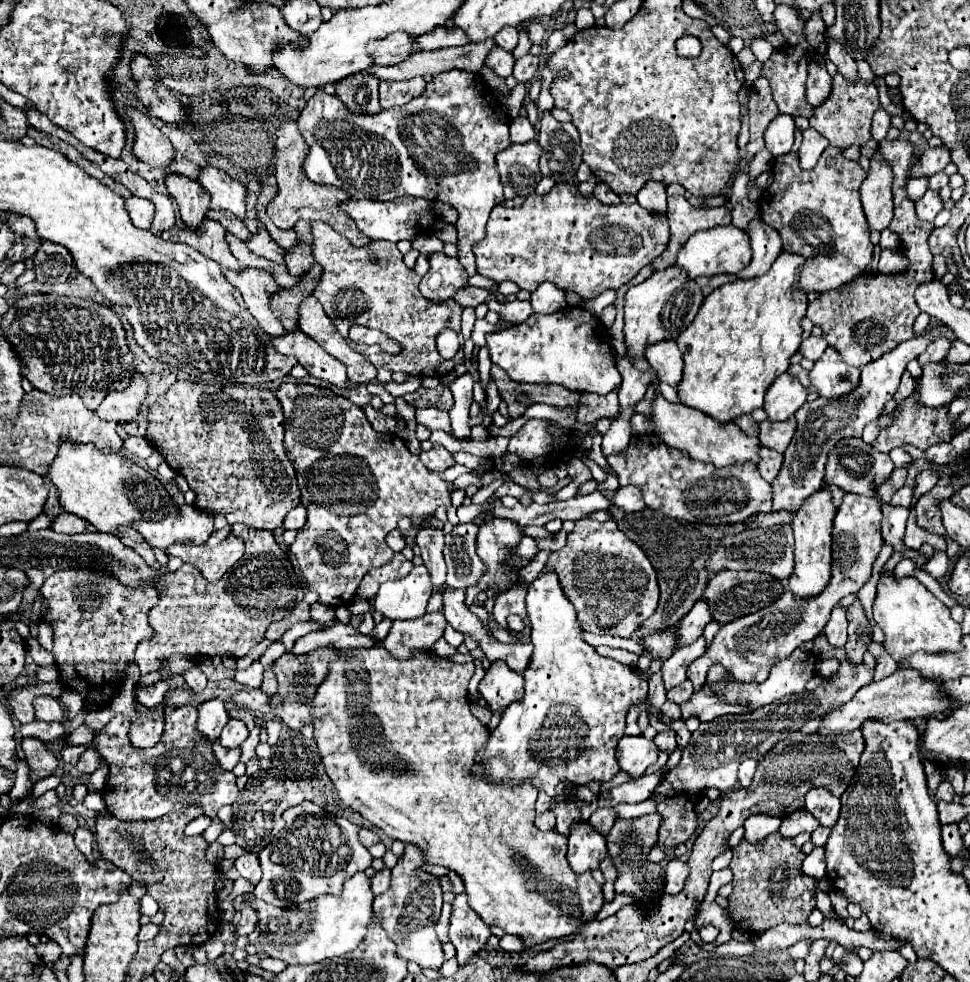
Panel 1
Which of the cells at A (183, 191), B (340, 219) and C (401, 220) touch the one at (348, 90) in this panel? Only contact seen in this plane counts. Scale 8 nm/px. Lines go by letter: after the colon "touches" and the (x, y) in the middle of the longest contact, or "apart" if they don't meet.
A: apart
B: apart
C: apart

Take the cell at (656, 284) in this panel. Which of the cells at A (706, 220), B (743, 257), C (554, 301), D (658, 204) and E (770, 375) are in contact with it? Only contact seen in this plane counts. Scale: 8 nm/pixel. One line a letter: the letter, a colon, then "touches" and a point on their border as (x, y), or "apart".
A: touches (665, 267)
B: touches (685, 271)
C: apart
D: apart
E: touches (693, 318)

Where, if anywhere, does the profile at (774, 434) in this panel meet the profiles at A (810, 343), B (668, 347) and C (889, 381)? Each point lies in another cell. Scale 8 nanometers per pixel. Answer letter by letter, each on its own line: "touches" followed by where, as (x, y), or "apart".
A: apart
B: apart
C: touches (793, 434)

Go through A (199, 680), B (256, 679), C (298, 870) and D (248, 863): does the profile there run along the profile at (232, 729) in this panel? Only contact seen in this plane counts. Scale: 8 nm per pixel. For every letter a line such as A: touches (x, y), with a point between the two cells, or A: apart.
A: apart
B: apart
C: apart
D: apart

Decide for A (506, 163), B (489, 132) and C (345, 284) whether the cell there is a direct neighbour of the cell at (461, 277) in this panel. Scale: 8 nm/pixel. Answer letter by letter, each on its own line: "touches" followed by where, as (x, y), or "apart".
A: apart
B: touches (463, 267)
C: touches (425, 296)

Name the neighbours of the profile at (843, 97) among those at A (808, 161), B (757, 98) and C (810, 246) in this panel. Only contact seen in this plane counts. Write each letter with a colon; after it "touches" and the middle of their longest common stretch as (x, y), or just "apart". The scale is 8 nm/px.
A: touches (820, 134)
B: apart
C: touches (835, 146)

